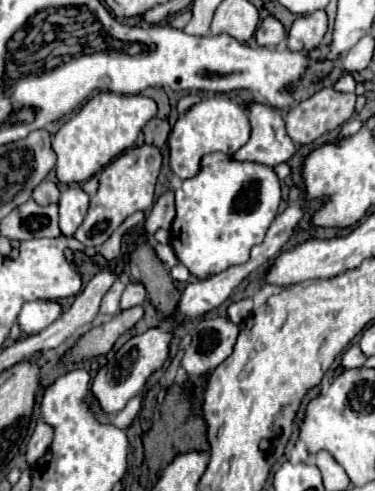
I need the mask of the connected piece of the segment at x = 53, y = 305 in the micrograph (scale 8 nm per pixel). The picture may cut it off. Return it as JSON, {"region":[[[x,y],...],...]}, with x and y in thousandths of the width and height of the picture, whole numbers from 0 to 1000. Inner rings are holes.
{"region":[[[67,615],[51,640],[51,660],[67,680],[99,680],[120,672],[120,664],[136,664],[168,635],[168,623],[157,615]]]}

